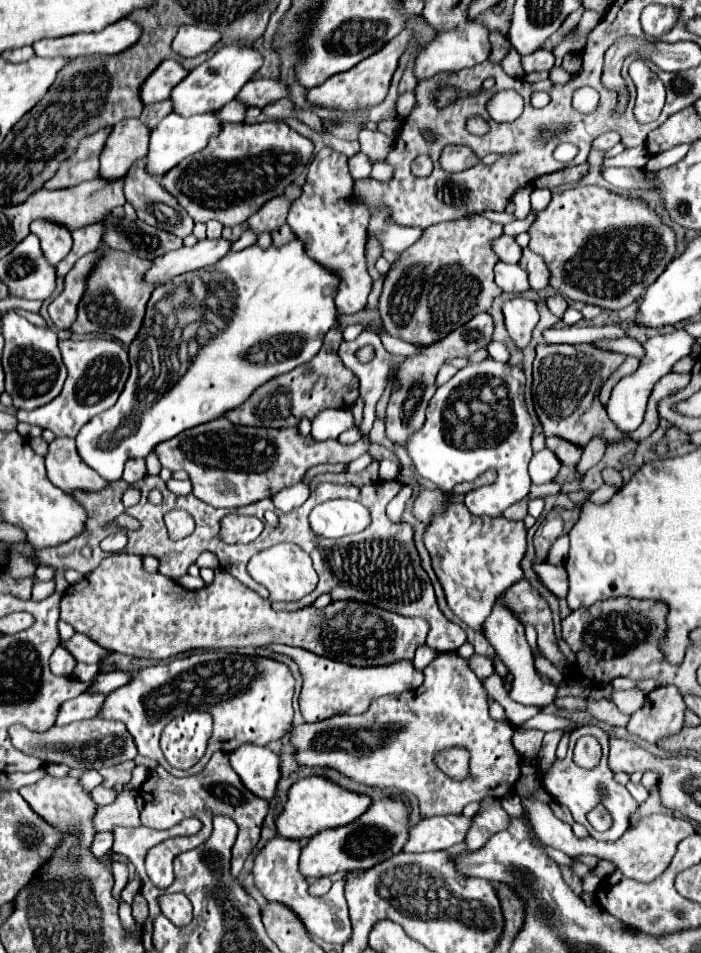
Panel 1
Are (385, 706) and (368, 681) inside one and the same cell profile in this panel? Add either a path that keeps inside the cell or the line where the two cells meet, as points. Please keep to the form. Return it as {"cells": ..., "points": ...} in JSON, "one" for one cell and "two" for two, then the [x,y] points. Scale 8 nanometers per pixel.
{"cells":"two","points":[[305,722],[309,724],[322,722],[334,715],[361,715],[370,708],[370,705],[377,698],[419,689],[424,684],[425,677],[423,671]]}

